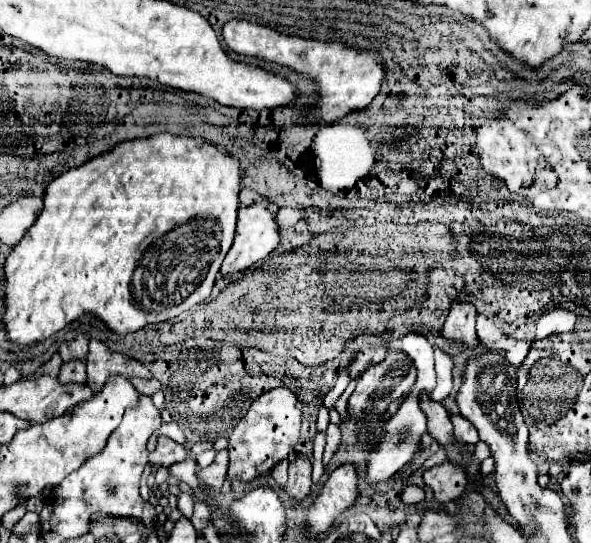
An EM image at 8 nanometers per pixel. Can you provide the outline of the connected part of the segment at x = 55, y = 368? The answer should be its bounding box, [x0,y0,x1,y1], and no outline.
[34,353,63,379]

